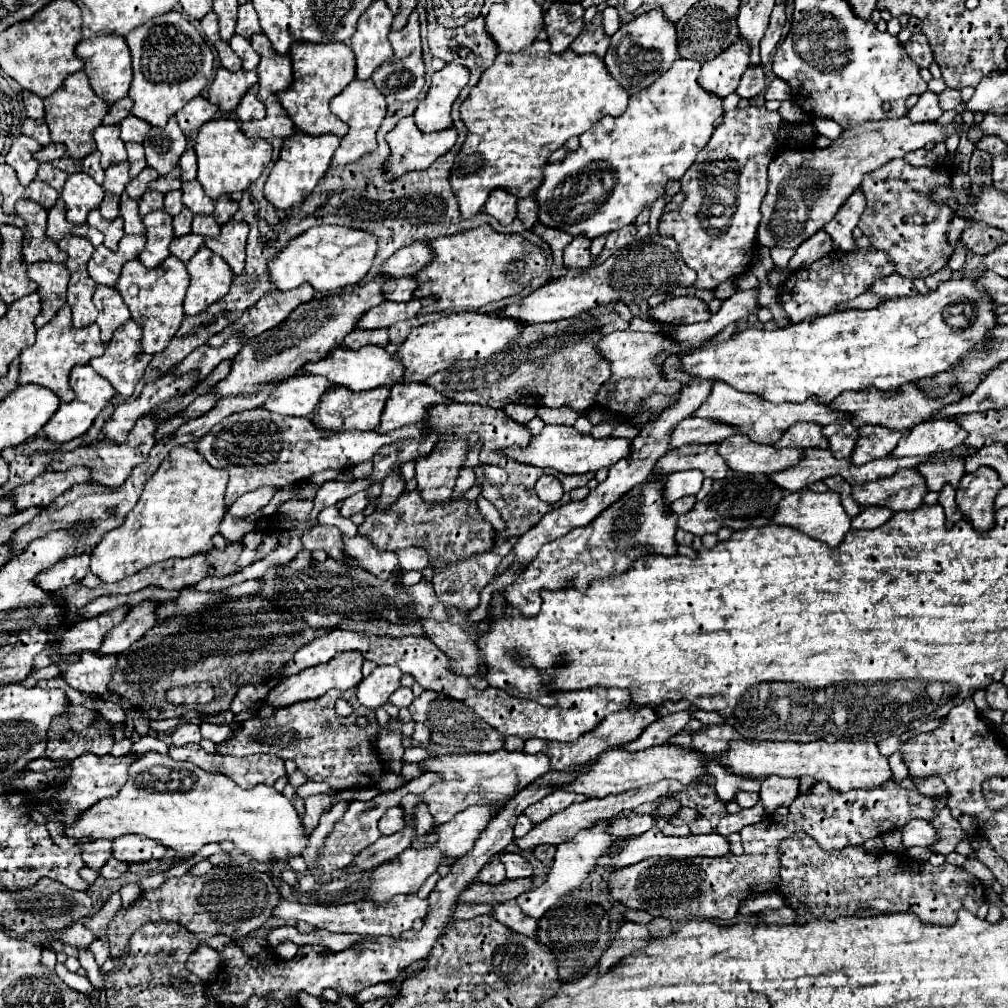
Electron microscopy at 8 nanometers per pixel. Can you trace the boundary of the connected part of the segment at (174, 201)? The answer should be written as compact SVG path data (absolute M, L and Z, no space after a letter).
M168 191L166 197L164 197L164 209L172 217L176 217L184 209L184 205L182 205L182 193L180 191Z

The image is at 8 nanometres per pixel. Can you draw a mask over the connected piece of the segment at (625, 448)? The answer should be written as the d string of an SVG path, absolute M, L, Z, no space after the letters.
M546 425L544 431L536 435L526 449L504 449L504 453L520 463L536 467L554 467L560 473L574 475L574 473L598 471L600 467L612 467L618 459L630 455L630 447L632 443L628 439L618 439L618 437L594 439L592 435L580 435L574 427L568 425Z

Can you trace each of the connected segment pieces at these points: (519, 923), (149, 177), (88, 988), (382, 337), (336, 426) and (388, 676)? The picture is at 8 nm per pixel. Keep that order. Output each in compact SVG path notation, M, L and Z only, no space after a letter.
M502 903L494 907L494 919L510 927L514 933L522 933L530 939L538 939L538 921L534 917L524 915L516 903Z
M146 167L136 179L132 179L132 181L128 183L126 193L130 195L130 199L136 199L136 201L138 201L138 199L142 197L142 193L146 193L150 181L154 181L156 177L158 177L158 173L156 173L152 167Z
M56 965L56 975L66 983L66 985L70 985L70 987L74 987L74 989L78 989L78 991L82 991L82 993L86 993L88 997L92 997L92 991L94 991L94 987L92 987L92 983L86 979L86 977L82 977L82 975L78 975L78 973L70 973L64 965Z
M354 329L344 339L344 347L358 349L364 345L388 345L388 329Z
M387 386L376 387L374 391L358 391L358 393L350 391L348 387L332 387L330 391L326 391L322 395L322 401L318 403L318 407L312 413L312 421L326 431L376 429L380 425L380 415L384 411L384 403L386 403L389 395L390 388Z
M376 667L362 683L358 685L358 701L364 707L376 709L388 701L388 697L398 689L402 671L398 667Z

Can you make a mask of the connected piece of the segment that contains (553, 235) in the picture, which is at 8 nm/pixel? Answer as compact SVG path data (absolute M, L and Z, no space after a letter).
M536 223L532 227L532 231L540 237L546 239L546 243L550 245L552 253L554 253L554 265L552 265L552 277L558 277L560 275L560 269L562 269L562 253L566 249L566 245L572 241L572 235L566 235L566 231L554 231L550 227L542 227L540 223Z

